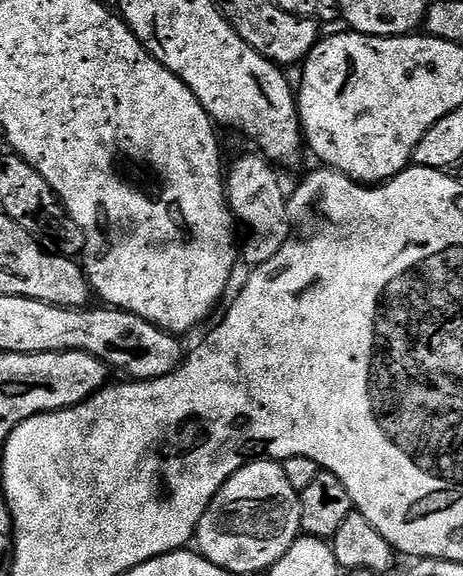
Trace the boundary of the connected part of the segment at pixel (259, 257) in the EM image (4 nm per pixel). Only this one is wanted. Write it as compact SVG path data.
M255 156L238 158L226 173L226 192L232 216L236 218L239 228L248 232L248 238L242 241L242 261L248 267L274 259L290 236L286 189L284 193L283 187L276 182L277 170L263 156Z

